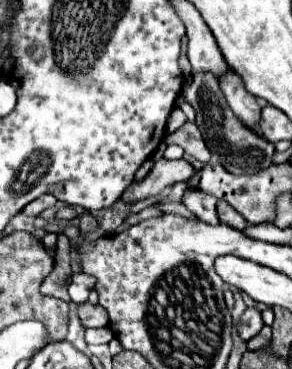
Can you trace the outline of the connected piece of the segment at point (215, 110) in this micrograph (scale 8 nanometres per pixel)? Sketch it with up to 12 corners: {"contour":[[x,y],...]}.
{"contour":[[212,74],[182,96],[208,150],[230,174],[272,164],[274,144],[232,114]]}

